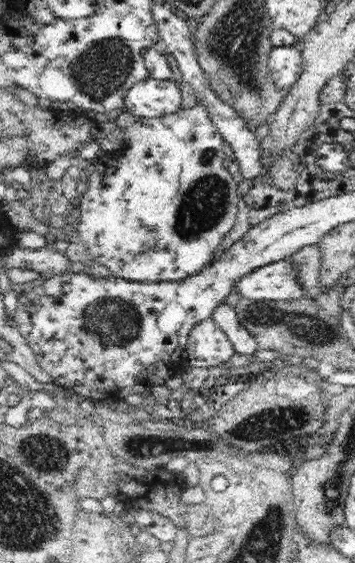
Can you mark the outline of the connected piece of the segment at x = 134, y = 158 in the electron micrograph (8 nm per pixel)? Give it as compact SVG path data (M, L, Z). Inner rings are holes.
M200 104L162 118L140 117L124 110L112 120L114 120L115 127L120 128L124 143L114 156L106 155L95 161L95 169L92 170L88 183L82 191L82 197L77 202L78 210L80 210L80 222L77 224L80 240L84 242L84 246L88 248L94 259L110 269L115 277L132 280L132 282L146 282L146 284L164 284L188 280L188 278L203 271L212 262L211 259L220 240L232 229L237 216L237 202L244 190L244 186L234 181L233 175L228 171L231 161L230 150L226 145L225 138L212 123L208 111Z

